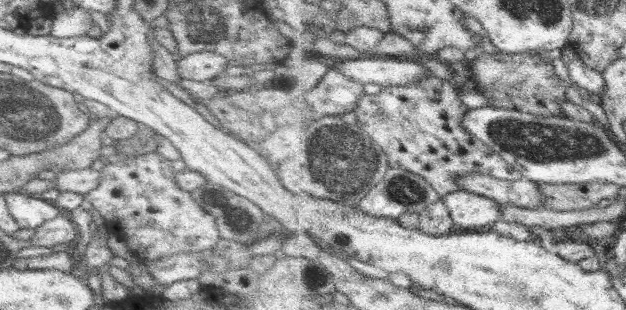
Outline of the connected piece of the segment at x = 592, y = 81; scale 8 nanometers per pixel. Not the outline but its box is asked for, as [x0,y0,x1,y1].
[561,45,606,97]

